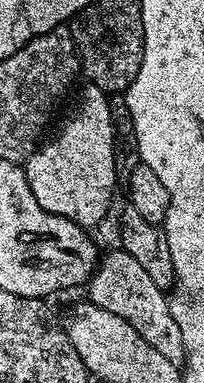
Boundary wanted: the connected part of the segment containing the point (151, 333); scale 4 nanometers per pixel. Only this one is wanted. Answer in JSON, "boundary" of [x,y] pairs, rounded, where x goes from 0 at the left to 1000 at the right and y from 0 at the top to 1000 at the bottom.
{"boundary":[[[559,645],[520,671],[510,663],[480,679],[471,702],[426,736],[431,755],[431,783],[451,794],[500,796],[510,807],[544,812],[544,822],[583,822],[583,833],[623,833],[623,843],[642,843],[642,854],[662,854],[662,864],[681,864],[681,875],[701,875],[701,885],[721,885],[721,896],[740,896],[740,906],[760,906],[760,916],[799,927],[799,937],[838,937],[838,948],[858,956],[882,956],[902,945],[912,916],[897,906],[897,875],[877,864],[877,843],[858,843],[828,809],[814,757],[770,744],[760,728],[740,728],[740,718],[721,718],[721,708],[701,708],[701,697],[681,697],[681,687],[657,671],[623,666],[613,650]]]}

